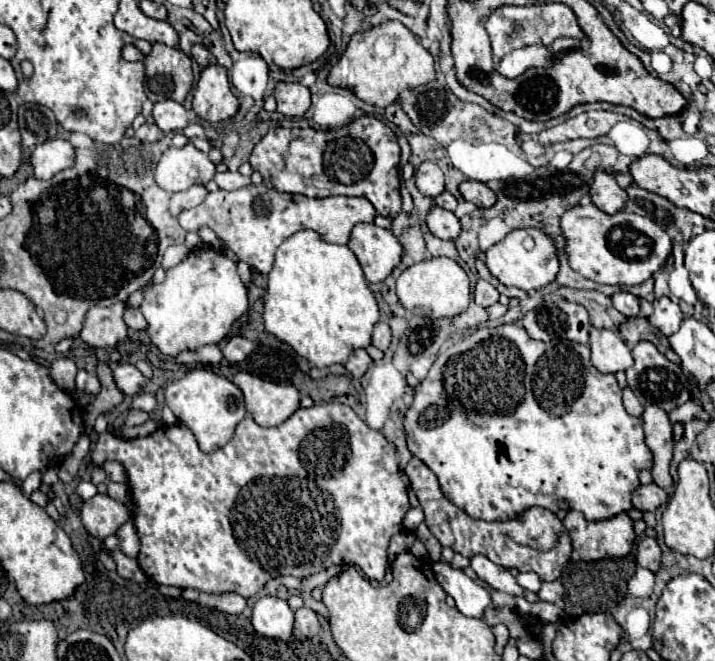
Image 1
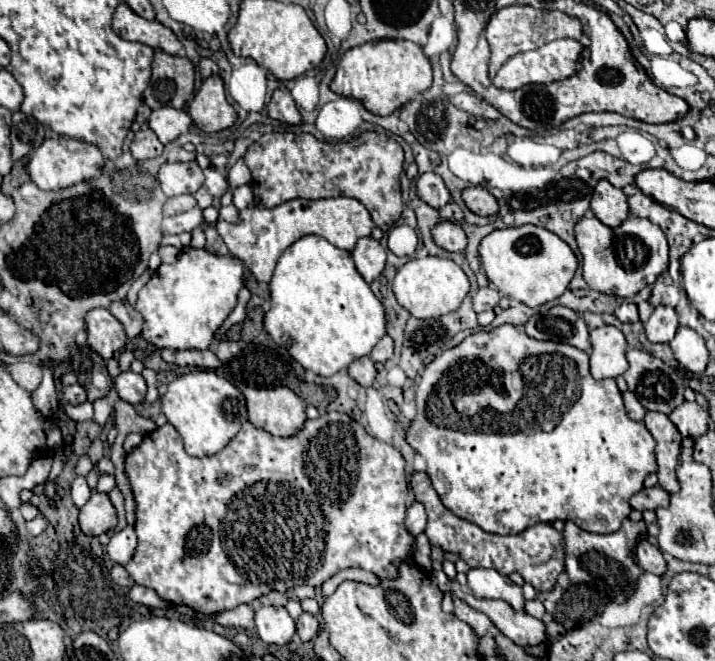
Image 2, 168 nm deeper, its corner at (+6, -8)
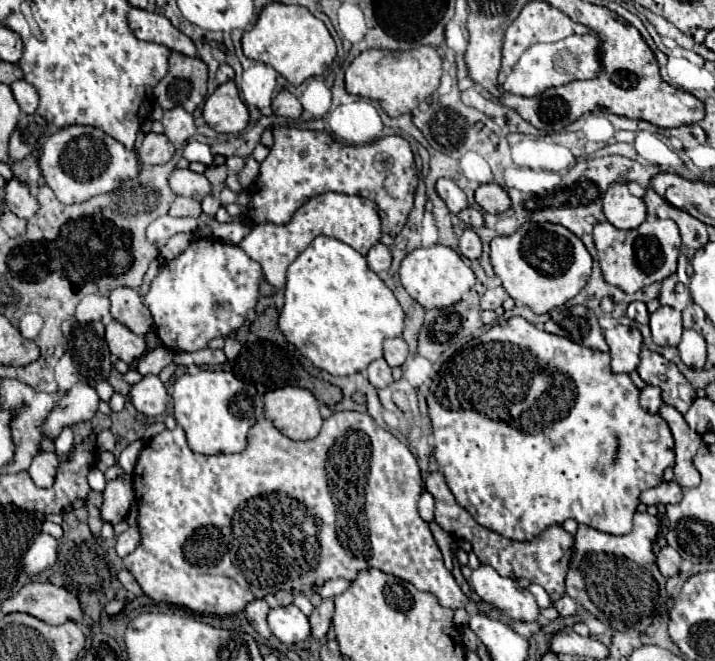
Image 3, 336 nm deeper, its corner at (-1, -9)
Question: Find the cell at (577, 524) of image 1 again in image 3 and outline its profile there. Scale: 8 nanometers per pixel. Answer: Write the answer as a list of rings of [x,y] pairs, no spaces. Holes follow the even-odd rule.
[[[639,511],[633,517],[633,531],[627,535],[621,535],[621,537],[597,531],[587,525],[579,525],[579,529],[575,533],[573,557],[571,557],[569,571],[567,571],[567,585],[565,585],[567,595],[573,597],[583,609],[587,609],[595,619],[611,625],[613,629],[617,629],[617,631],[637,629],[643,633],[645,629],[639,629],[641,621],[645,623],[647,617],[657,615],[659,605],[665,599],[663,575],[657,569],[655,553],[653,553],[653,543],[657,539],[657,533],[659,533],[659,519],[649,513],[639,513]]]

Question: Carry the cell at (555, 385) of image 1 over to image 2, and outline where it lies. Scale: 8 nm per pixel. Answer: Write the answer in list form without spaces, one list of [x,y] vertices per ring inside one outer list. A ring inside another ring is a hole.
[[[504,324],[504,326],[498,326],[498,328],[492,328],[490,332],[478,332],[478,334],[472,334],[468,338],[464,338],[458,346],[446,350],[444,354],[440,354],[438,358],[434,358],[424,374],[422,374],[422,380],[418,384],[418,390],[416,390],[416,418],[414,422],[410,424],[408,432],[406,432],[406,442],[426,460],[426,474],[430,474],[430,480],[432,480],[432,486],[434,490],[438,492],[442,504],[454,512],[458,518],[464,518],[476,526],[480,526],[482,530],[486,532],[492,532],[492,534],[518,534],[530,526],[534,526],[536,522],[554,522],[554,520],[572,520],[578,528],[586,530],[586,532],[598,532],[598,534],[608,534],[608,532],[616,532],[622,524],[624,518],[628,518],[630,514],[630,496],[640,492],[644,486],[644,478],[652,472],[656,472],[656,456],[654,456],[654,438],[652,434],[646,430],[644,422],[634,422],[628,418],[626,410],[624,410],[624,404],[622,404],[622,394],[616,386],[616,382],[612,378],[608,380],[594,380],[590,376],[590,370],[588,370],[588,354],[574,348],[574,346],[568,346],[568,344],[554,344],[554,342],[538,342],[530,336],[526,336],[520,328],[512,326],[512,324]],[[526,358],[530,358],[530,382],[524,380],[524,374],[522,374],[522,368],[524,368],[524,362]],[[542,362],[548,366],[554,366],[554,368],[546,368],[542,372]],[[466,368],[478,368],[480,372],[478,374],[470,374],[466,372]],[[512,374],[518,374],[518,376],[512,376]],[[470,376],[470,378],[466,378]],[[430,378],[440,378],[434,386],[430,386]],[[494,380],[498,380],[498,384],[494,384]],[[526,388],[530,390],[528,398],[530,398],[530,410],[528,410],[528,416],[512,416],[516,404],[522,400]],[[552,428],[552,430],[550,430]]]

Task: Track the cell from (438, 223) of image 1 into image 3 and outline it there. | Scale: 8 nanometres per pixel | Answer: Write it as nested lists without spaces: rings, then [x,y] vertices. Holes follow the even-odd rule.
[[[467,229],[461,237],[459,237],[459,249],[467,259],[479,259],[483,249],[481,249],[481,239],[477,237],[477,233],[473,229]]]

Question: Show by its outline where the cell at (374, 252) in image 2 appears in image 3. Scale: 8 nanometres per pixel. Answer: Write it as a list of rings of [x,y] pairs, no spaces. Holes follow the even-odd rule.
[[[377,243],[367,253],[367,263],[375,273],[383,273],[391,267],[391,251],[383,243]]]

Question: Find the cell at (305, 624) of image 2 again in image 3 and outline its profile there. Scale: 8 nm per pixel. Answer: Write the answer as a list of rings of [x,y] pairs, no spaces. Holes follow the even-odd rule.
[[[323,599],[321,605],[313,609],[309,621],[311,621],[313,637],[319,641],[325,641],[325,635],[331,627],[331,621],[333,621],[333,599]]]

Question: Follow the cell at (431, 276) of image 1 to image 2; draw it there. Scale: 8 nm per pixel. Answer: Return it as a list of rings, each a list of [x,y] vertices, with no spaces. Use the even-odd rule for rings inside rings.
[[[424,256],[408,260],[398,272],[392,282],[394,296],[402,308],[406,308],[414,318],[440,318],[442,314],[450,314],[458,310],[462,300],[470,290],[470,282],[460,266],[456,266],[448,258],[438,256]]]

